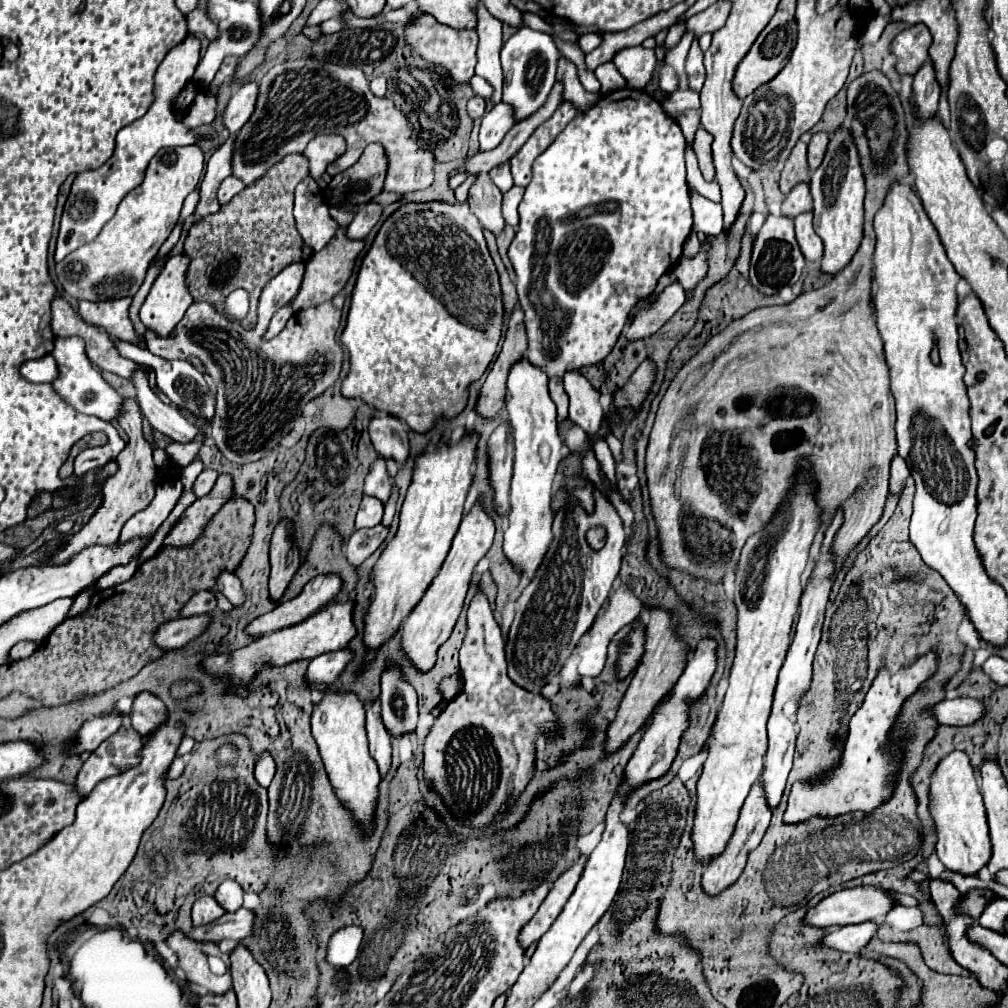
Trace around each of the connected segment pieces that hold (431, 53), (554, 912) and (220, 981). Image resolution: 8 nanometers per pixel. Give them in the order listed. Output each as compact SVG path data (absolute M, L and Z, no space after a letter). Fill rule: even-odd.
M419 12L407 26L405 26L405 44L413 48L425 62L433 66L441 66L453 84L467 84L473 78L475 68L475 48L477 48L477 32L475 30L455 30L445 24L437 24L433 16L425 16L425 12Z
M585 854L579 858L577 864L573 864L567 872L561 874L561 878L551 886L551 890L549 890L547 898L543 900L543 904L539 906L537 914L525 924L525 928L521 928L519 944L523 950L527 950L531 944L535 944L551 928L555 918L561 914L565 902L569 900L569 896L575 890L575 884L579 882L583 864L585 864Z
M175 928L167 936L167 946L177 956L177 966L185 972L187 980L207 988L211 994L223 994L231 988L231 974L225 972L223 976L215 976L207 966L207 956L219 956L227 964L227 954L219 950L217 944L199 944L199 940L193 940L189 934L183 934L179 928Z

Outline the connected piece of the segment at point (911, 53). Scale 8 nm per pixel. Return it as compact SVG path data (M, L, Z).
M913 24L905 28L891 42L891 52L897 56L899 74L915 74L923 62L929 60L931 32L925 24Z

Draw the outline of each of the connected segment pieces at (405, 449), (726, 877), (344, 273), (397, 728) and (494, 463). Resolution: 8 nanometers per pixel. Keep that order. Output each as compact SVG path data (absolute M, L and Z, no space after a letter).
M373 410L371 422L369 422L369 436L375 446L375 450L383 458L395 458L399 464L407 460L409 454L409 438L405 424L381 410Z
M757 782L757 784L753 784L749 796L745 798L745 804L741 808L741 816L737 820L737 828L733 830L733 836L729 838L729 844L725 846L725 852L721 852L721 856L717 856L717 860L709 860L709 864L705 866L701 884L703 884L707 894L719 894L721 890L731 886L739 878L739 874L745 868L747 854L759 846L759 842L761 842L761 838L763 838L763 834L769 826L769 820L771 820L771 808L769 808L769 804L765 804L765 790Z
M339 228L335 238L319 252L315 252L307 262L305 262L305 274L303 274L303 282L301 282L301 290L297 294L297 298L293 300L293 310L305 310L305 308L315 308L319 304L329 302L349 280L351 272L353 272L353 264L357 254L363 250L363 240L349 240L345 236L345 228Z
M387 662L381 674L383 722L393 734L413 732L417 724L417 694L411 684L403 682L399 666Z
M501 424L487 442L491 458L491 480L495 488L495 502L501 514L509 512L509 482L513 470L513 432L507 424Z

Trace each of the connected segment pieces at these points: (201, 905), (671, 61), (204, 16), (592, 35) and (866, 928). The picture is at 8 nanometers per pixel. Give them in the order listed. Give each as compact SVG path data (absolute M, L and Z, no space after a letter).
M203 896L193 904L191 914L193 914L193 926L199 928L221 918L225 914L225 908L221 908L213 896Z
M683 34L683 38L681 38L681 42L673 48L673 50L669 50L667 52L667 56L665 56L665 62L669 64L669 66L673 66L675 68L675 72L677 72L677 78L679 78L679 88L687 88L687 76L685 76L685 58L687 58L687 52L689 52L689 46L691 46L691 42L693 42L693 34L689 36L689 34Z
M195 9L186 18L189 32L203 33L210 41L217 37L217 26L211 22L206 10Z
M589 32L589 34L583 34L579 38L579 46L585 54L589 54L591 50L595 50L599 44L603 42L603 34L601 32Z
M863 922L863 924L833 928L833 930L827 930L827 934L817 944L825 946L825 948L839 950L839 952L857 954L875 936L875 928L877 928L875 922Z

